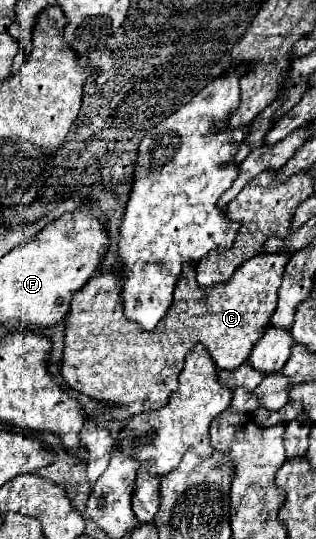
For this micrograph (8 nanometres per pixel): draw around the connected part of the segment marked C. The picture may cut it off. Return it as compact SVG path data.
M287 252L257 254L255 258L241 264L227 282L221 282L209 288L201 288L197 284L195 264L187 264L183 268L181 282L177 282L175 298L169 312L151 332L139 330L137 322L125 318L121 298L121 288L123 288L121 274L119 272L93 274L89 282L79 292L73 294L71 310L67 314L65 350L63 350L63 364L61 364L61 374L65 382L81 394L93 396L97 400L109 400L115 406L111 410L111 418L125 420L139 412L151 412L151 410L163 408L169 402L169 396L177 388L177 376L183 368L185 356L199 342L205 344L205 348L218 369L239 368L241 362L249 358L253 346L259 342L259 338L265 334L269 326L271 314L275 312L275 306L277 306L277 290L281 288L281 278L283 278L287 262L289 262Z

